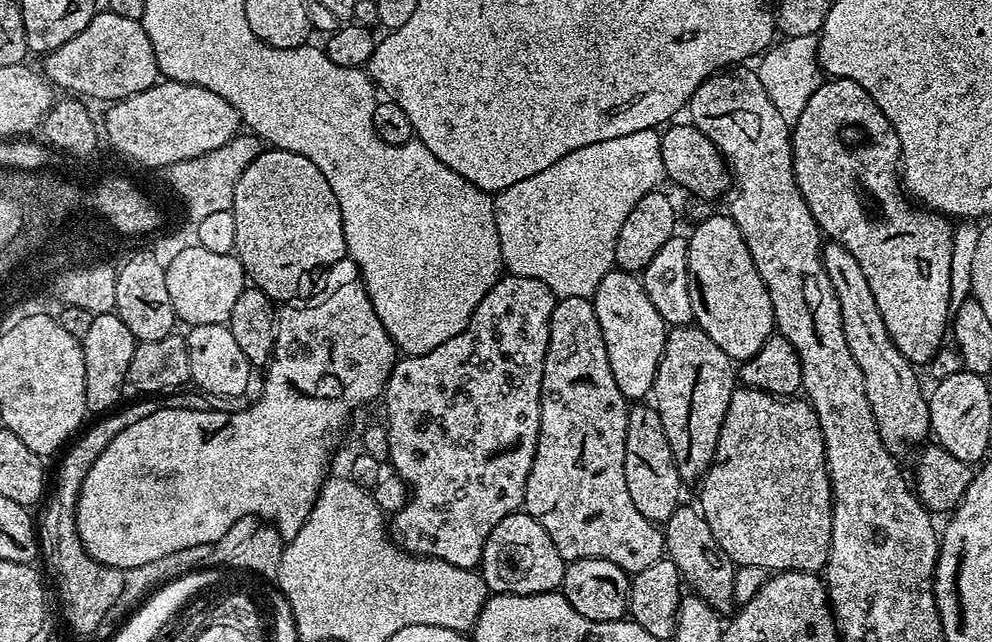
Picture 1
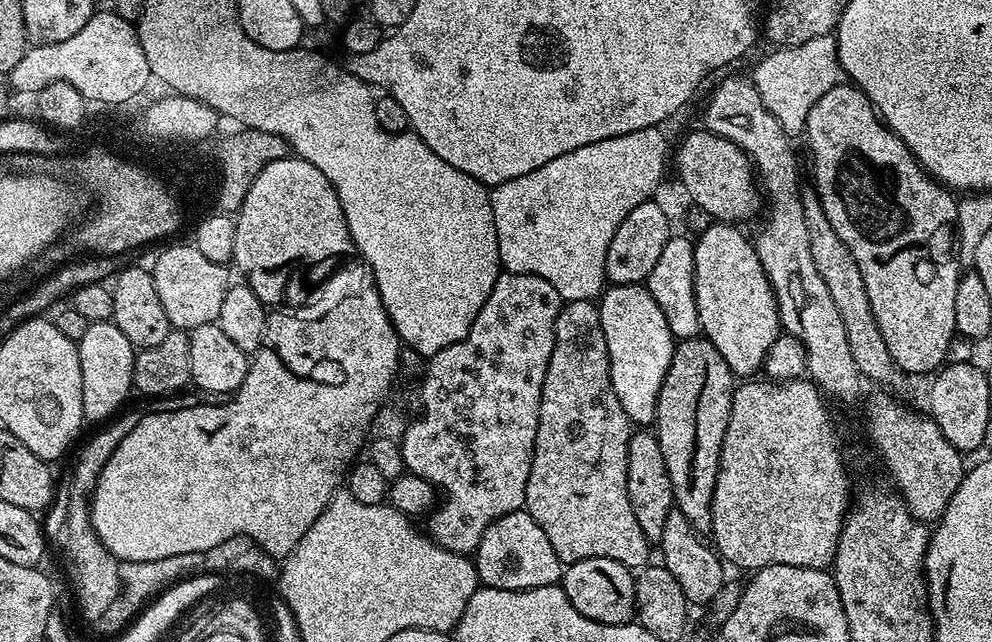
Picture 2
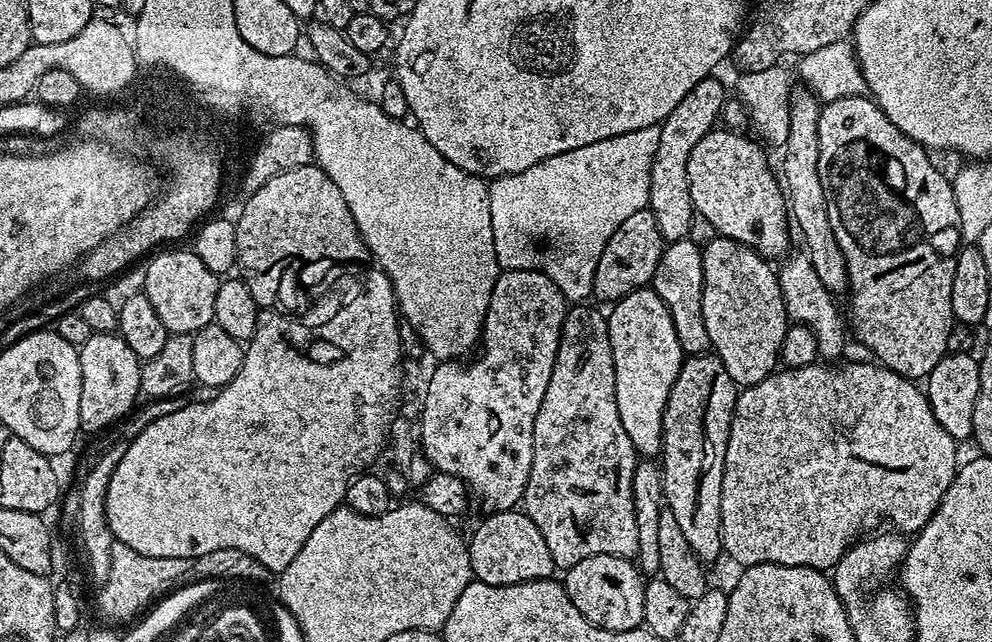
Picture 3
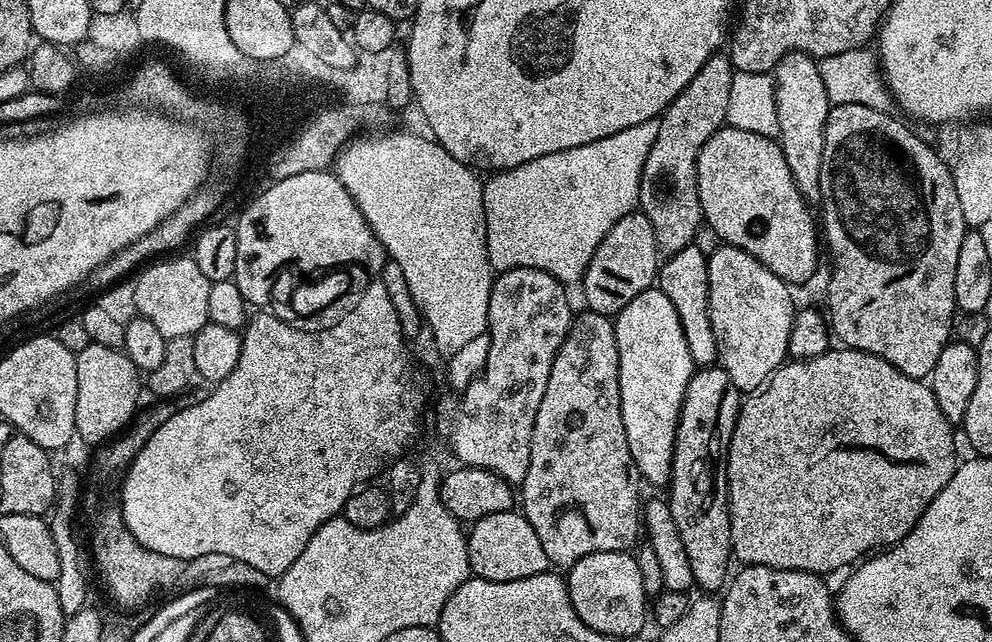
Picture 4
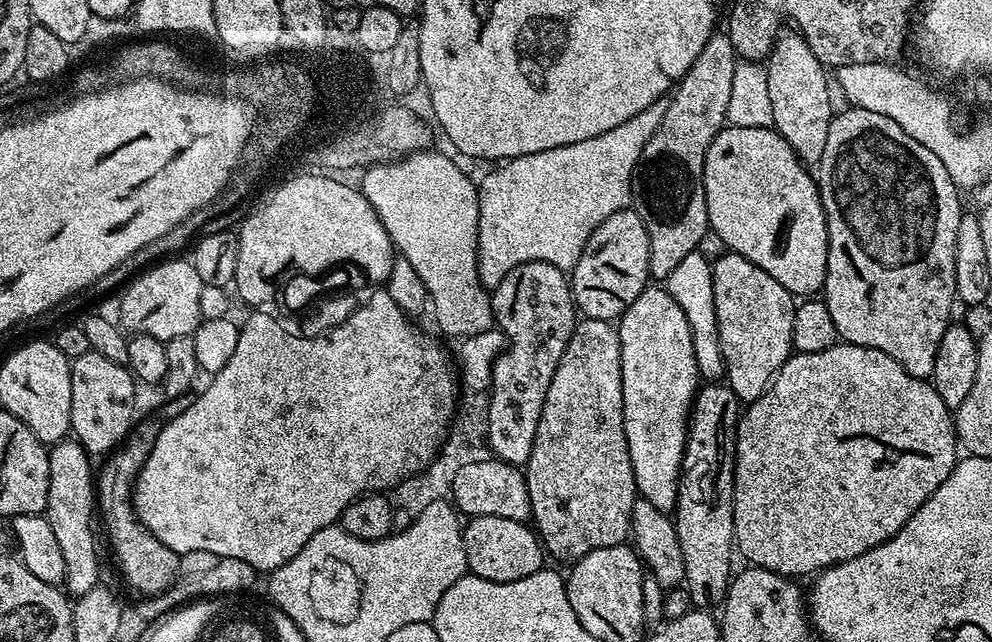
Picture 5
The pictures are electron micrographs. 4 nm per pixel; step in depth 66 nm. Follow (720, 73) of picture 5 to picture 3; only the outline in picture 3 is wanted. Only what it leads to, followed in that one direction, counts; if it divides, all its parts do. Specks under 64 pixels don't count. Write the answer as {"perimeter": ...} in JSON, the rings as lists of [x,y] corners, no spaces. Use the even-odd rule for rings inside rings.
{"perimeter":[[[711,75],[698,82],[698,86],[694,86],[694,90],[690,90],[690,94],[686,94],[686,98],[682,98],[682,102],[674,106],[674,110],[670,110],[670,114],[660,125],[658,150],[654,166],[650,170],[648,208],[658,222],[658,230],[668,242],[685,239],[690,230],[690,218],[694,215],[694,209],[686,178],[686,162],[694,146],[698,146],[704,135],[717,127],[724,111],[724,84],[716,79],[715,75]]]}

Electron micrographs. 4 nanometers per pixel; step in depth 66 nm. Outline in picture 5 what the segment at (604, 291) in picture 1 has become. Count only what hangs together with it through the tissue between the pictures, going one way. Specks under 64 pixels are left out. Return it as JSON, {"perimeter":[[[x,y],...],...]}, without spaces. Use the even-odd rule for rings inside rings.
{"perimeter":[[[649,286],[620,315],[618,331],[622,350],[624,429],[630,462],[634,466],[636,491],[643,500],[650,502],[650,506],[671,513],[676,506],[676,491],[680,485],[680,463],[688,437],[688,417],[692,410],[692,401],[702,384],[700,371],[694,362],[694,342],[690,338],[690,326],[686,322],[686,314],[682,314],[682,309],[678,307],[678,302],[670,298],[667,287]]]}

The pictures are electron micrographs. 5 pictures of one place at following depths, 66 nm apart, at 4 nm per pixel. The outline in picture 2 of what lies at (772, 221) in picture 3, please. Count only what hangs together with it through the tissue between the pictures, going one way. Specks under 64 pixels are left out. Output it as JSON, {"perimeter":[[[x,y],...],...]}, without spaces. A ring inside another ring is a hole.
{"perimeter":[[[699,130],[692,132],[680,144],[680,149],[675,149],[676,168],[680,171],[680,180],[684,183],[684,188],[688,191],[688,200],[693,204],[702,206],[706,214],[712,216],[716,222],[741,222],[748,220],[756,211],[761,211],[762,194],[758,189],[758,177],[752,167],[752,161],[747,154],[734,142],[730,142],[724,136],[716,136],[713,132]]]}

